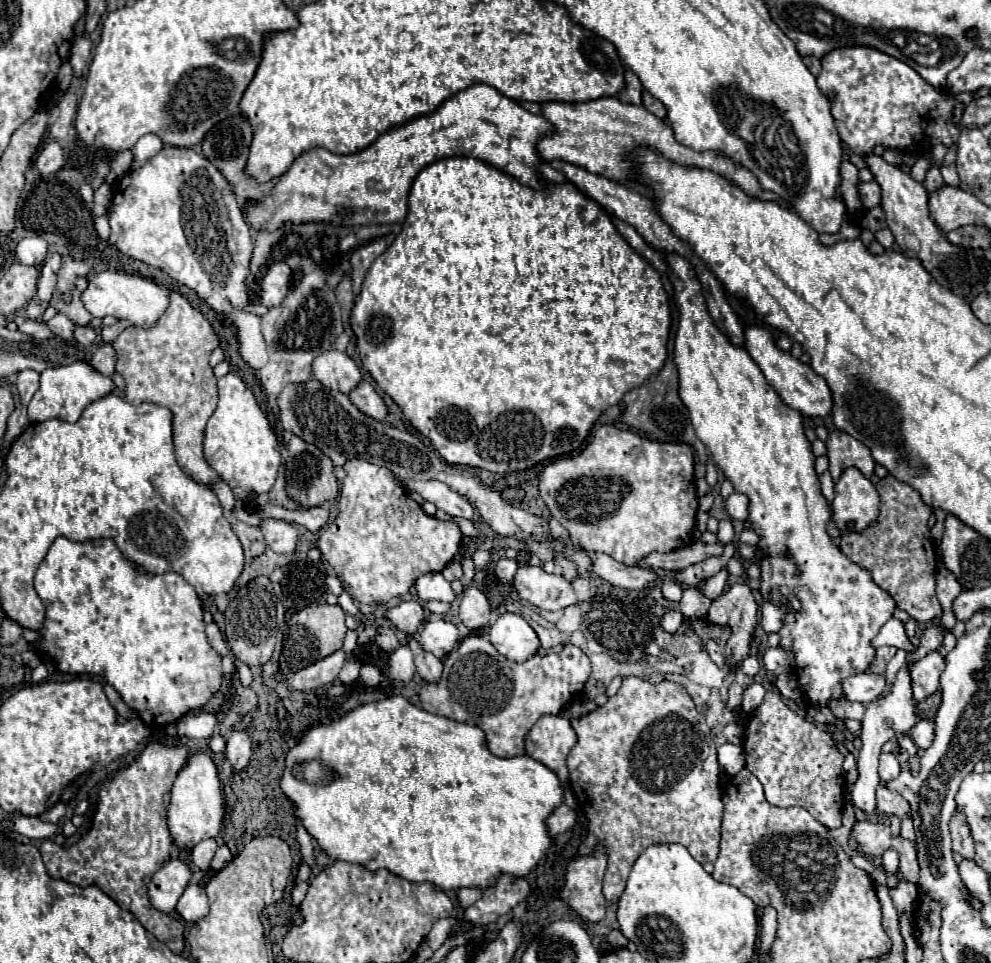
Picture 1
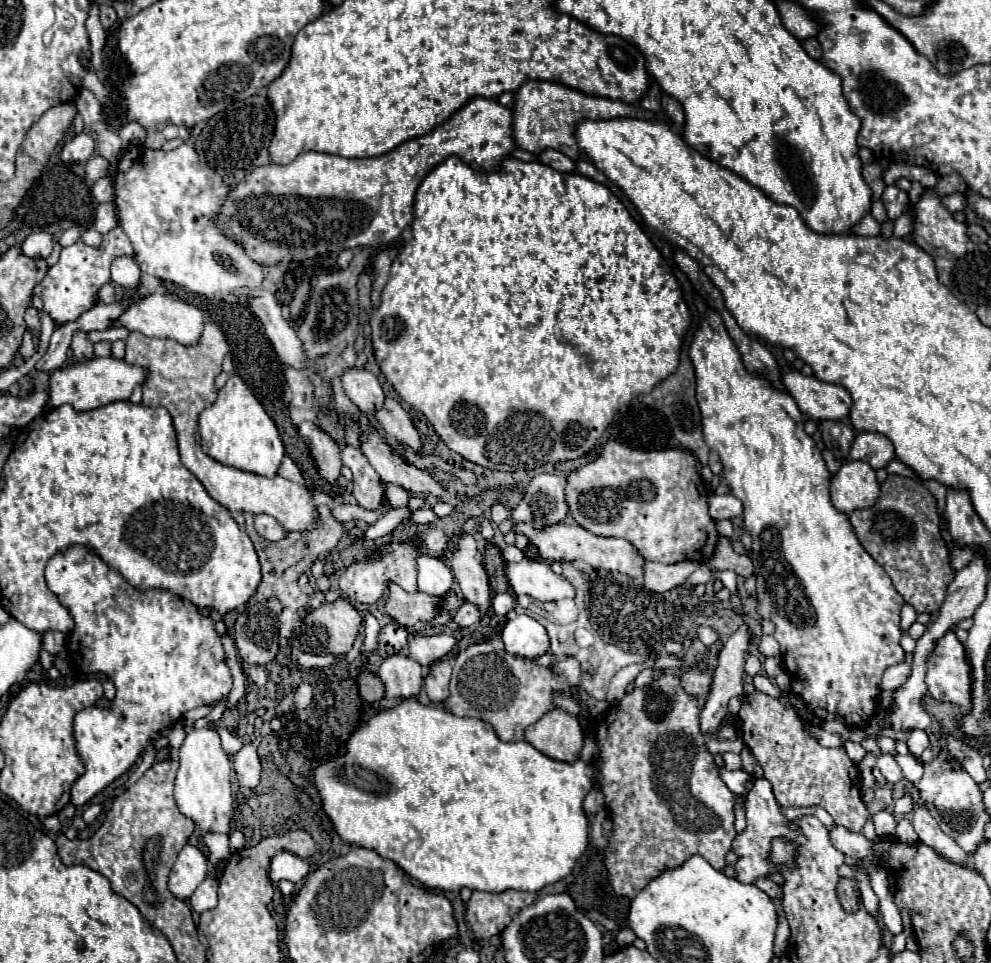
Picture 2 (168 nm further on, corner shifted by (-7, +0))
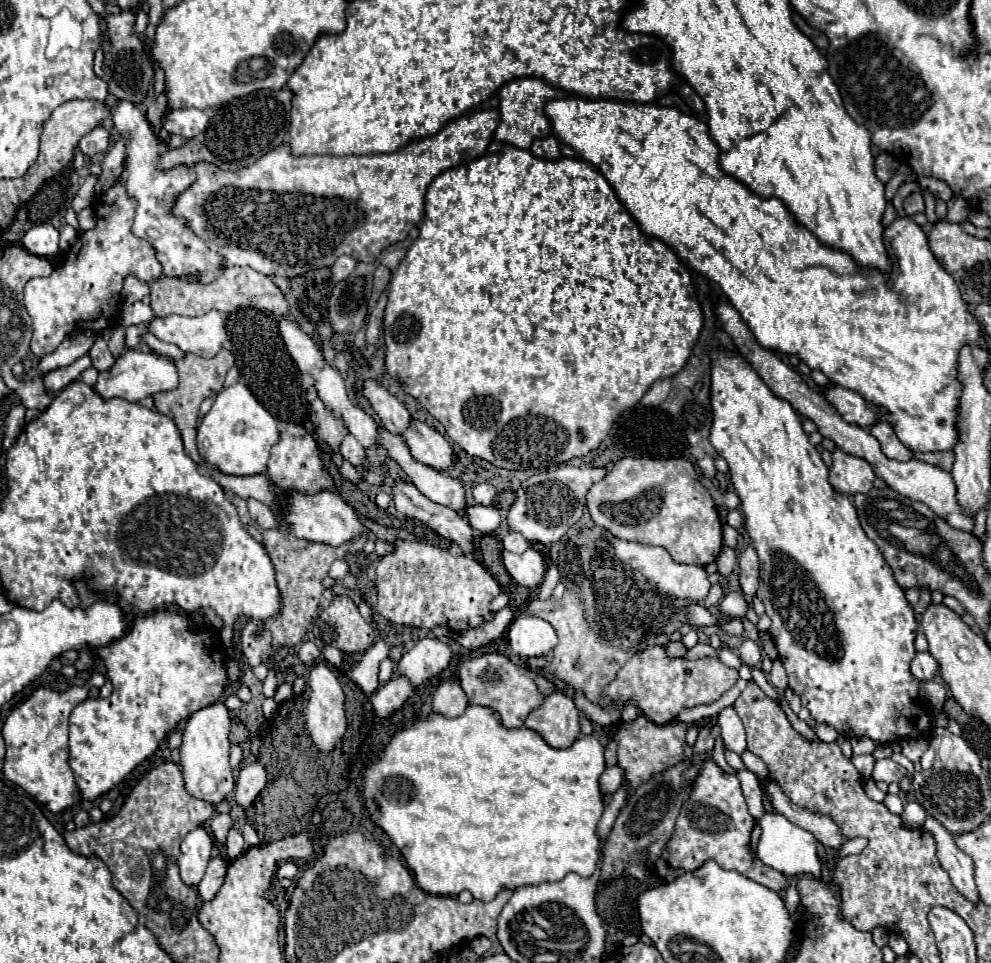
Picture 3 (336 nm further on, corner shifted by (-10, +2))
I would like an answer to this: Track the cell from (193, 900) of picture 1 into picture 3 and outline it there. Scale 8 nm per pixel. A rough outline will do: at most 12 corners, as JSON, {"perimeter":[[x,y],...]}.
{"perimeter":[[214,857],[198,885],[204,903],[212,901],[226,877],[226,861]]}

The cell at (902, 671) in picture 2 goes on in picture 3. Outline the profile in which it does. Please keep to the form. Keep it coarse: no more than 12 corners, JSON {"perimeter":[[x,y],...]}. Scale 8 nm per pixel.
{"perimeter":[[916,653],[910,671],[920,681],[938,673],[938,663],[930,653]]}

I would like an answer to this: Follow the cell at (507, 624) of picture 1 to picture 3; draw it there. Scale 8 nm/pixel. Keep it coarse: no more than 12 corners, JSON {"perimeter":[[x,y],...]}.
{"perimeter":[[516,617],[506,639],[524,659],[548,655],[558,643],[544,619]]}

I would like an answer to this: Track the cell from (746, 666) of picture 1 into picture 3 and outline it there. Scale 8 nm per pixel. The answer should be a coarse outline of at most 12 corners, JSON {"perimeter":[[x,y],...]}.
{"perimeter":[[754,641],[740,645],[740,659],[748,667],[760,665],[762,649]]}

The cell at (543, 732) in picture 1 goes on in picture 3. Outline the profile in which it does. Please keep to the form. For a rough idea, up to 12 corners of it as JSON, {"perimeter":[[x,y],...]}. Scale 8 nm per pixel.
{"perimeter":[[556,691],[524,723],[550,747],[580,737],[580,711]]}

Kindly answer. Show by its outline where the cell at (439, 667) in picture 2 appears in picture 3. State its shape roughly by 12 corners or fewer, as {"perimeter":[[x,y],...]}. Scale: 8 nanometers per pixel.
{"perimeter":[[442,681],[434,691],[432,709],[458,717],[468,699],[458,681]]}

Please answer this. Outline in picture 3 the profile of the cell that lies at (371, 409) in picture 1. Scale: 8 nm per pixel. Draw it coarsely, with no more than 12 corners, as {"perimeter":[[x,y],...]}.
{"perimeter":[[412,419],[402,437],[416,461],[444,471],[454,461],[440,433]]}

